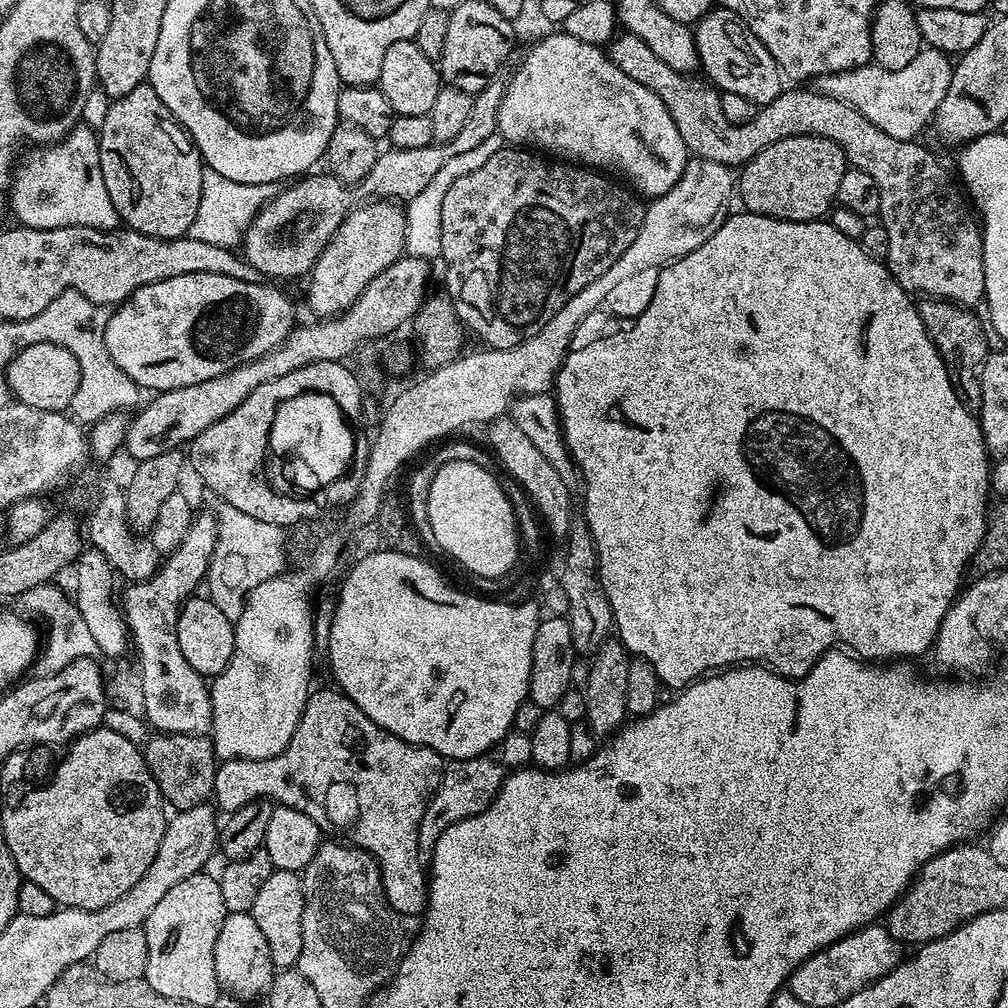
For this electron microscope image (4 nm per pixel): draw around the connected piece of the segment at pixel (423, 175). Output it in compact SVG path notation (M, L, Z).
M497 78L491 80L481 92L473 95L470 115L462 125L462 131L453 140L433 142L430 146L422 146L422 150L398 150L389 147L381 151L380 157L374 162L374 170L370 170L370 174L366 174L362 181L362 188L365 188L372 198L383 198L393 202L412 200L414 194L420 193L434 179L434 174L438 174L438 170L442 170L442 166L446 166L446 162L454 158L454 154L462 154L463 151L478 146L485 138L497 135L498 110L505 87L505 81Z

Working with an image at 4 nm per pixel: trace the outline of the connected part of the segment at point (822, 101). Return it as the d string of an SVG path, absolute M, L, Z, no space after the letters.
M617 34L612 37L606 51L614 66L622 70L622 74L634 78L634 82L642 82L646 90L654 90L654 94L662 98L662 106L670 110L670 118L674 118L674 126L678 126L678 134L682 134L682 142L693 157L729 166L743 166L749 164L759 152L766 150L766 146L782 142L782 138L821 136L832 140L844 151L849 165L858 170L866 170L866 174L870 174L870 178L874 178L874 183L878 186L878 220L883 224L886 234L890 234L890 254L886 267L892 273L893 280L897 280L909 294L921 292L921 297L945 300L957 306L976 306L984 300L984 238L981 225L974 219L957 181L948 177L939 158L930 149L923 148L920 142L890 138L890 134L878 130L878 126L874 126L870 118L858 114L854 106L808 86L792 86L792 89L789 87L780 91L774 102L757 107L750 122L735 124L722 114L720 92L707 79L666 66L666 62L662 62L662 58L658 58L658 54L654 54L654 50L650 50L650 46L642 42L642 38Z

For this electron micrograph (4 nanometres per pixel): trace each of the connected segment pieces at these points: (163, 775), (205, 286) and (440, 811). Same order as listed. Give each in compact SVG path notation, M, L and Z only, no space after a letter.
M156 732L149 735L148 743L143 745L144 761L158 786L161 796L169 805L173 804L176 812L185 812L199 804L206 804L212 800L212 787L218 767L218 757L211 739L207 735L187 736L173 732Z
M182 274L178 278L166 278L162 282L150 282L150 286L142 286L138 290L134 290L134 294L130 294L130 298L115 305L104 331L106 350L110 350L110 358L114 358L114 362L118 362L118 366L123 372L130 374L130 378L141 390L153 388L151 391L156 394L169 392L182 386L194 386L194 382L206 382L206 378L218 378L218 374L226 374L234 366L242 366L246 362L266 354L272 348L276 348L284 341L286 334L292 331L294 327L292 304L288 301L287 294L279 292L276 288L279 287L268 282L249 282L222 274Z
M511 731L496 743L495 748L483 752L480 756L465 760L448 760L440 779L438 790L428 801L422 814L422 822L418 826L418 846L421 853L431 853L438 838L452 824L465 820L467 816L475 816L477 812L486 810L490 802L498 794L504 777L509 772L523 768L532 759L532 737L529 733Z

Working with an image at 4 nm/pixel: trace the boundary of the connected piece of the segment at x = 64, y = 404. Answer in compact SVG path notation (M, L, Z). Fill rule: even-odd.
M38 342L25 344L21 352L16 353L8 361L6 373L8 388L15 399L26 406L34 406L34 410L54 410L67 413L74 402L74 394L78 394L80 371L78 358L66 350L66 346L54 346L54 342Z

